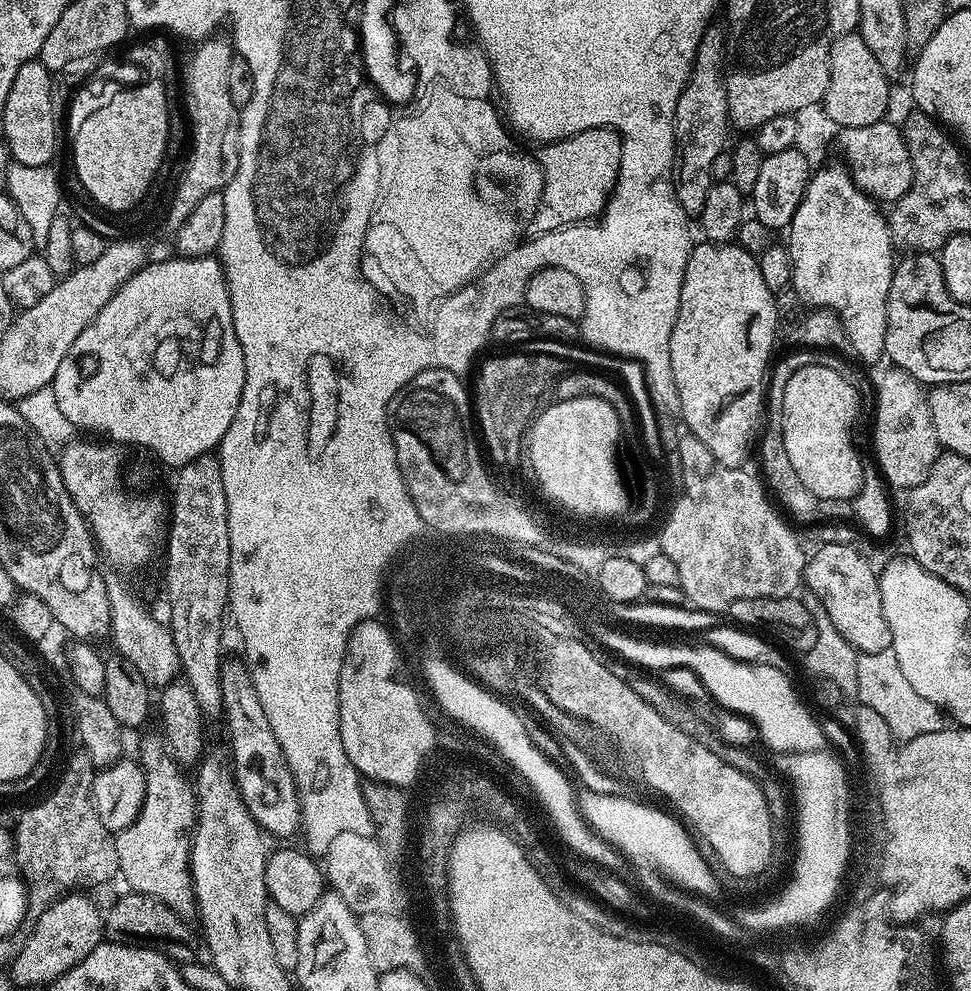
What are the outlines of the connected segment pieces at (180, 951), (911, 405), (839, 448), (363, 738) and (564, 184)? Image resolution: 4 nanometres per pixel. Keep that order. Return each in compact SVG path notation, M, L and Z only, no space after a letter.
M129 891L127 895L114 901L112 909L104 916L104 935L111 943L149 948L162 953L177 965L190 964L197 959L198 936L192 933L193 925L189 921L174 914L174 910L158 902L158 898L134 891Z
M895 366L878 376L874 388L876 404L876 429L872 432L872 444L876 447L875 463L879 473L893 489L910 490L918 486L930 474L937 456L941 455L940 439L934 430L934 422L928 405L928 392L910 374Z
M817 364L802 366L802 370L794 370L790 382L786 382L786 390L778 401L786 458L790 458L790 466L794 466L794 474L798 474L802 486L820 500L852 500L863 486L866 464L860 461L860 452L852 441L852 427L856 424L860 407L862 401L856 394L855 384L849 382L839 368Z
M364 623L352 631L348 653L344 655L340 675L340 733L350 762L365 781L376 781L401 790L407 789L409 781L415 783L421 756L431 748L432 728L424 724L424 716L420 716L420 708L416 708L412 692L408 692L408 688L400 688L400 684L392 684L392 645L387 641L387 633Z
M614 127L591 128L582 130L566 140L555 141L551 145L548 158L560 162L560 170L549 169L549 177L542 184L542 190L550 190L550 212L558 214L560 229L569 224L592 222L603 212L612 191L616 189L616 181L620 178L620 163L622 162L622 140L620 133Z

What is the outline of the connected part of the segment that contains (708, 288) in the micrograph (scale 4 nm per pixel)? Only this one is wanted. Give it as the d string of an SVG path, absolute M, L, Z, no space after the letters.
M736 242L703 243L697 243L693 247L686 262L678 318L670 334L670 366L674 370L674 386L678 386L679 415L684 416L684 424L692 431L691 435L700 440L702 446L706 446L706 450L710 450L710 454L714 454L714 458L722 466L744 468L748 455L751 452L753 455L754 445L762 428L765 401L736 399L747 392L765 391L766 377L773 359L772 347L776 340L778 344L776 298L766 286L760 261L753 253L747 252Z

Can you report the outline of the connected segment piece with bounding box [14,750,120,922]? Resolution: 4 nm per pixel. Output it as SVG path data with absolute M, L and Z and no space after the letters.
M87 752L77 753L67 761L68 780L60 784L59 792L44 807L22 814L14 824L14 858L28 888L27 919L32 922L69 890L79 889L79 884L104 884L120 871L115 835L102 826L92 805L92 763Z

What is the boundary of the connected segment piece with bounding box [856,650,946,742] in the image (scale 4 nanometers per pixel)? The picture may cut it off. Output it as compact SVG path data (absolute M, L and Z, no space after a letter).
M891 650L878 654L859 653L856 657L856 681L858 690L856 696L859 703L870 706L870 710L890 726L897 741L913 740L924 734L934 734L945 727L946 716L934 702L929 702L910 686L906 674L902 674L902 666L898 666L898 658Z

